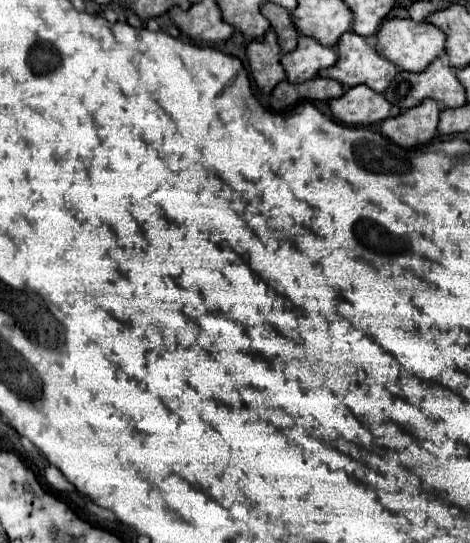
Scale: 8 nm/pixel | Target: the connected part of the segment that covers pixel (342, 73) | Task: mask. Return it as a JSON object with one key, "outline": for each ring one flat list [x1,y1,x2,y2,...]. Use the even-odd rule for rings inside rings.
{"outline":[[344,32,340,36,340,42,336,42,336,52,336,64,320,70,320,76,334,78,346,88,364,84,376,92,384,92,398,72,392,62,380,58,374,46,354,32]]}

